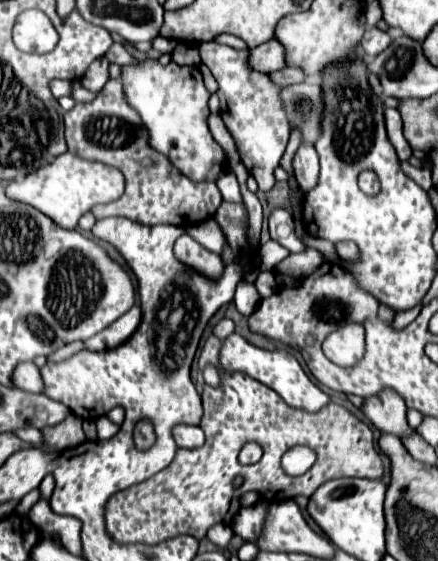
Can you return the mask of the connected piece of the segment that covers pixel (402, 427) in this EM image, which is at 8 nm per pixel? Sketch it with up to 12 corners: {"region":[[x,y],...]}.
{"region":[[395,390],[365,398],[361,412],[381,432],[411,432]]}

